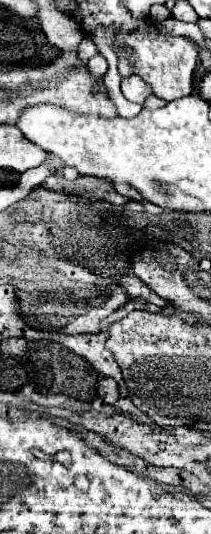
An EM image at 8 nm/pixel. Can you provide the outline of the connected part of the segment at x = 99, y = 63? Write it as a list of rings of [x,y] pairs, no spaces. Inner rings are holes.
[[[101,53],[93,55],[93,57],[89,59],[89,63],[87,63],[87,71],[89,71],[89,73],[95,77],[95,79],[101,79],[101,77],[105,77],[107,70],[107,60]]]

